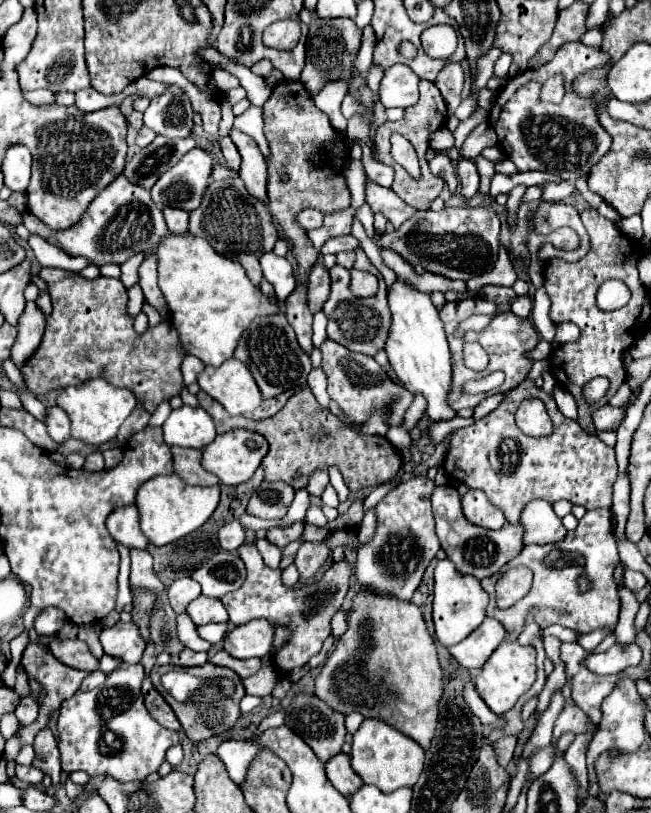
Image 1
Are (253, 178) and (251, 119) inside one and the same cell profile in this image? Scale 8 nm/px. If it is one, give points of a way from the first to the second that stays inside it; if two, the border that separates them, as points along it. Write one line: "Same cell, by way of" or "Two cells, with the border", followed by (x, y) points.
Two cells, with the border (232, 130), (239, 130), (250, 135), (257, 142), (266, 160)

